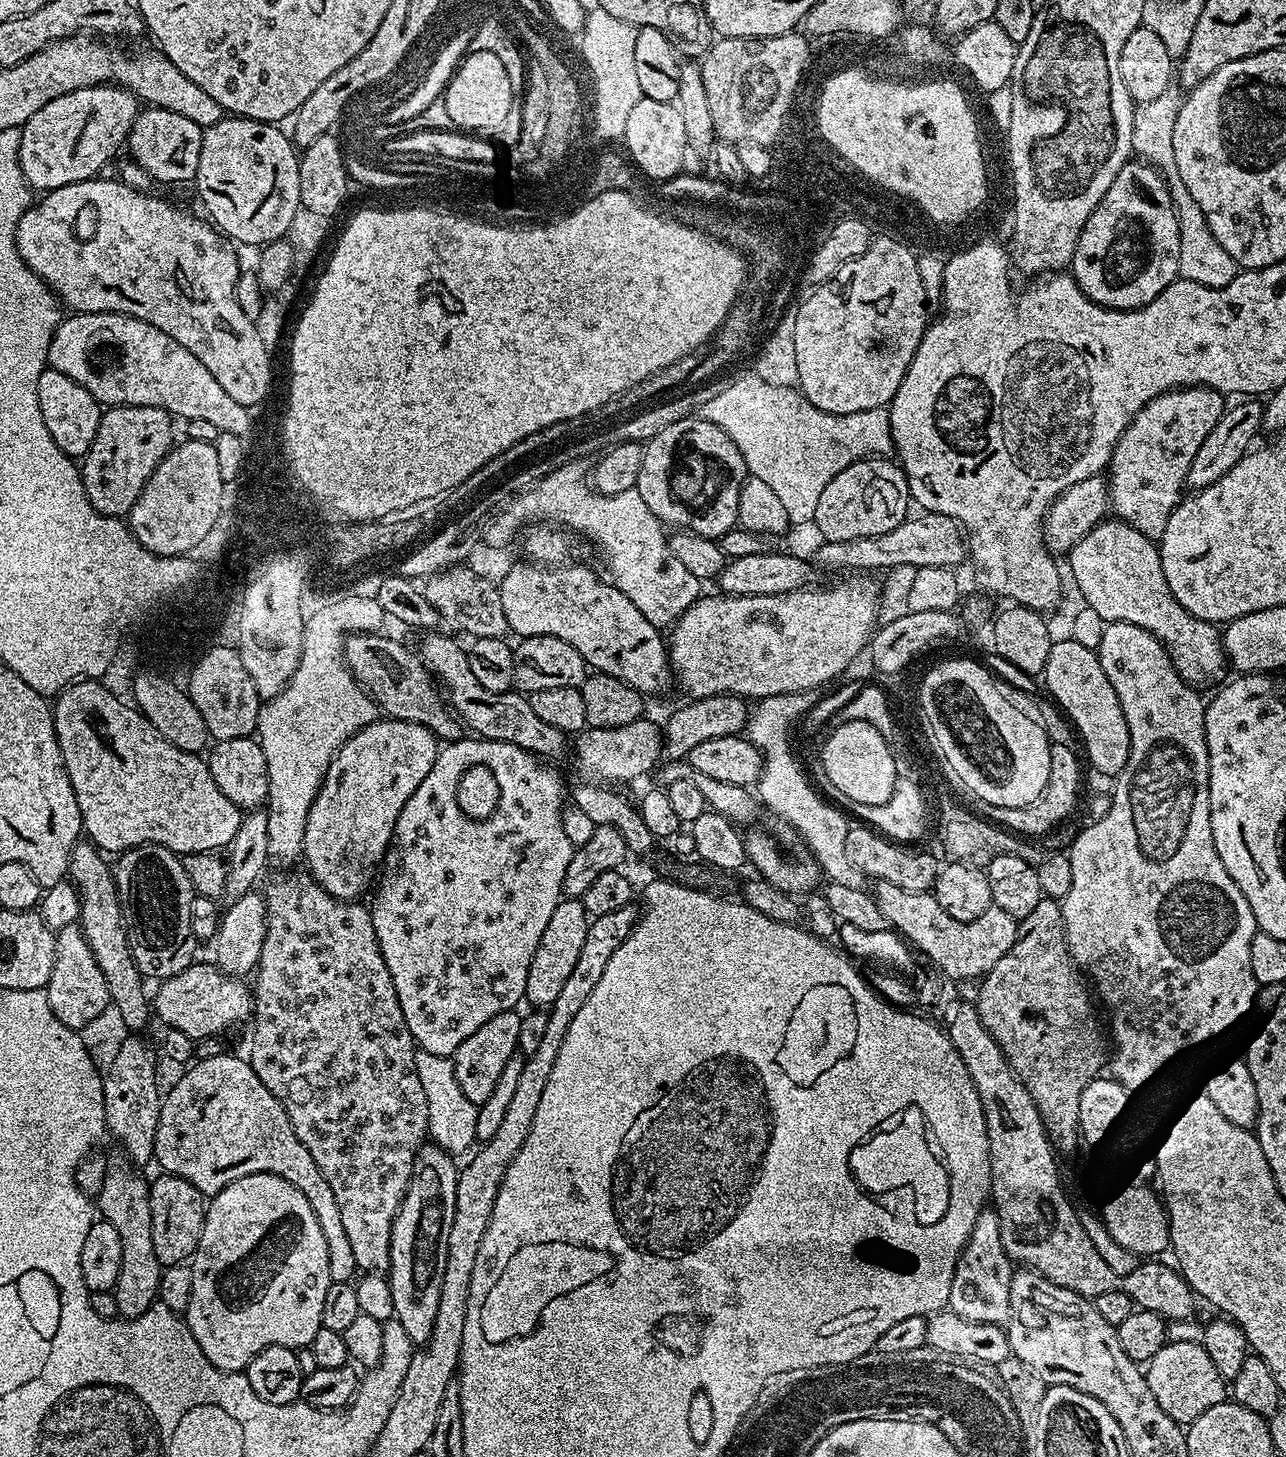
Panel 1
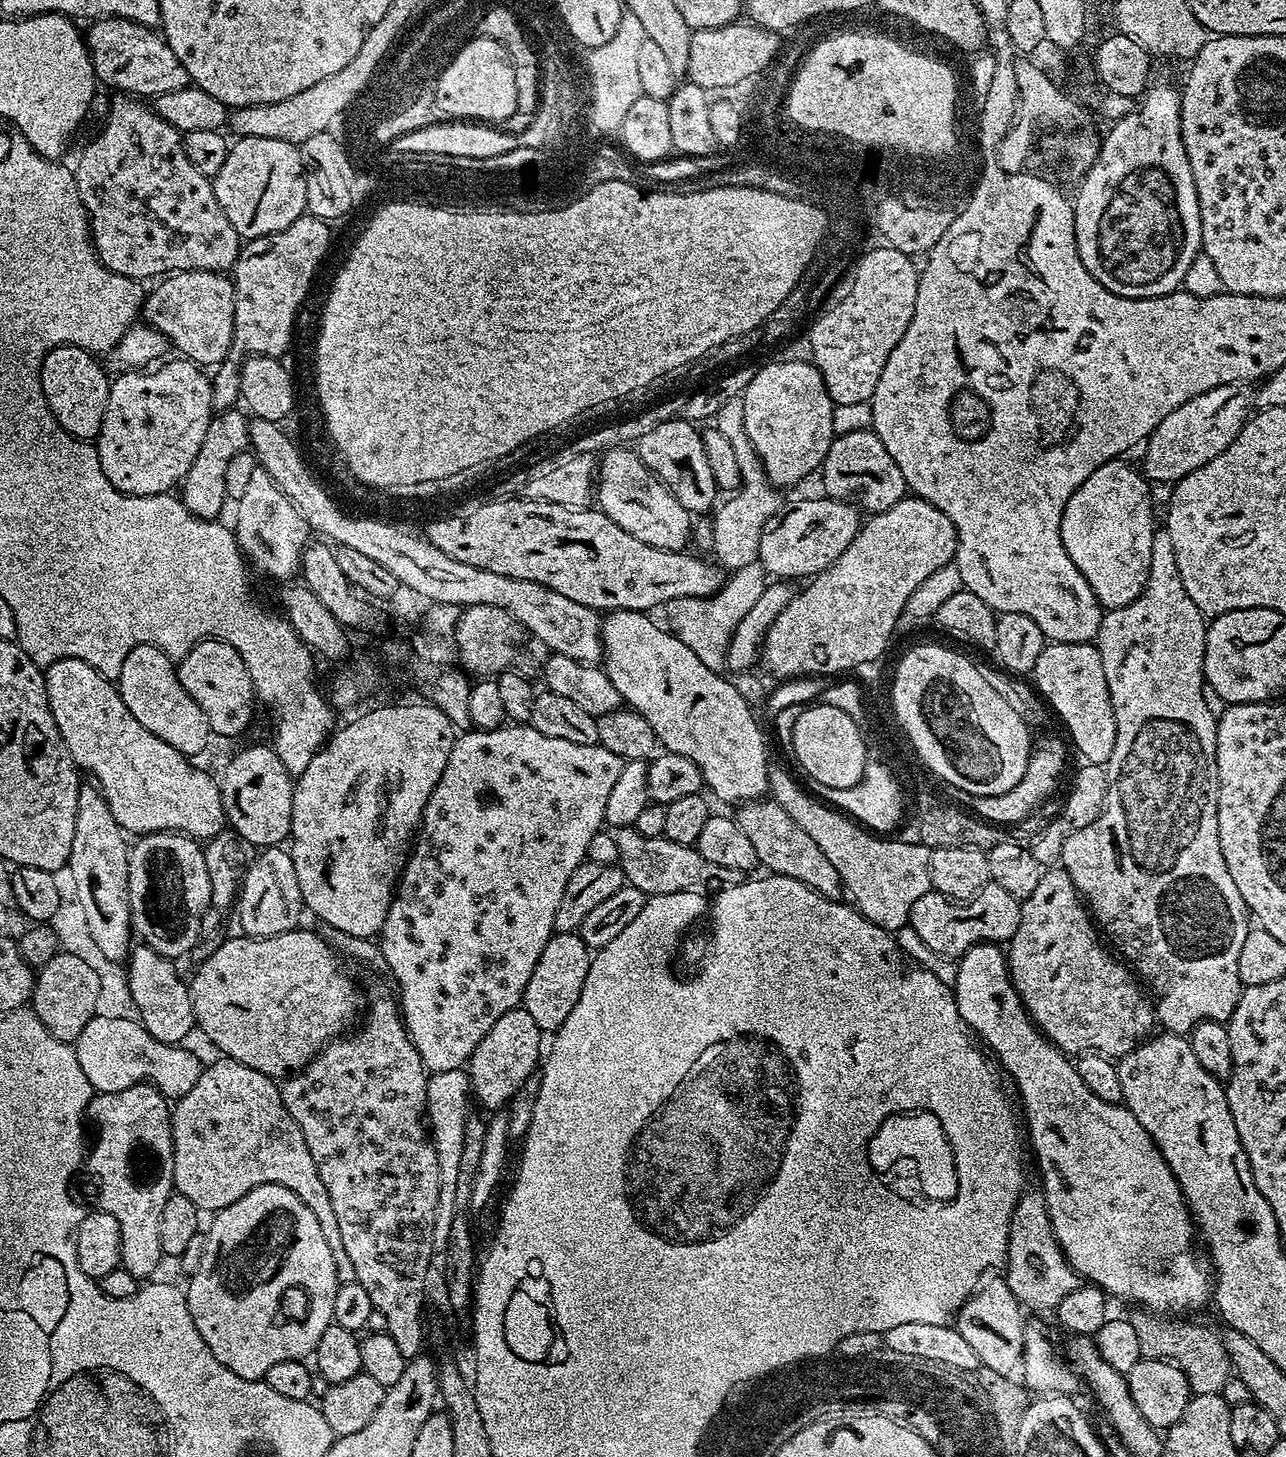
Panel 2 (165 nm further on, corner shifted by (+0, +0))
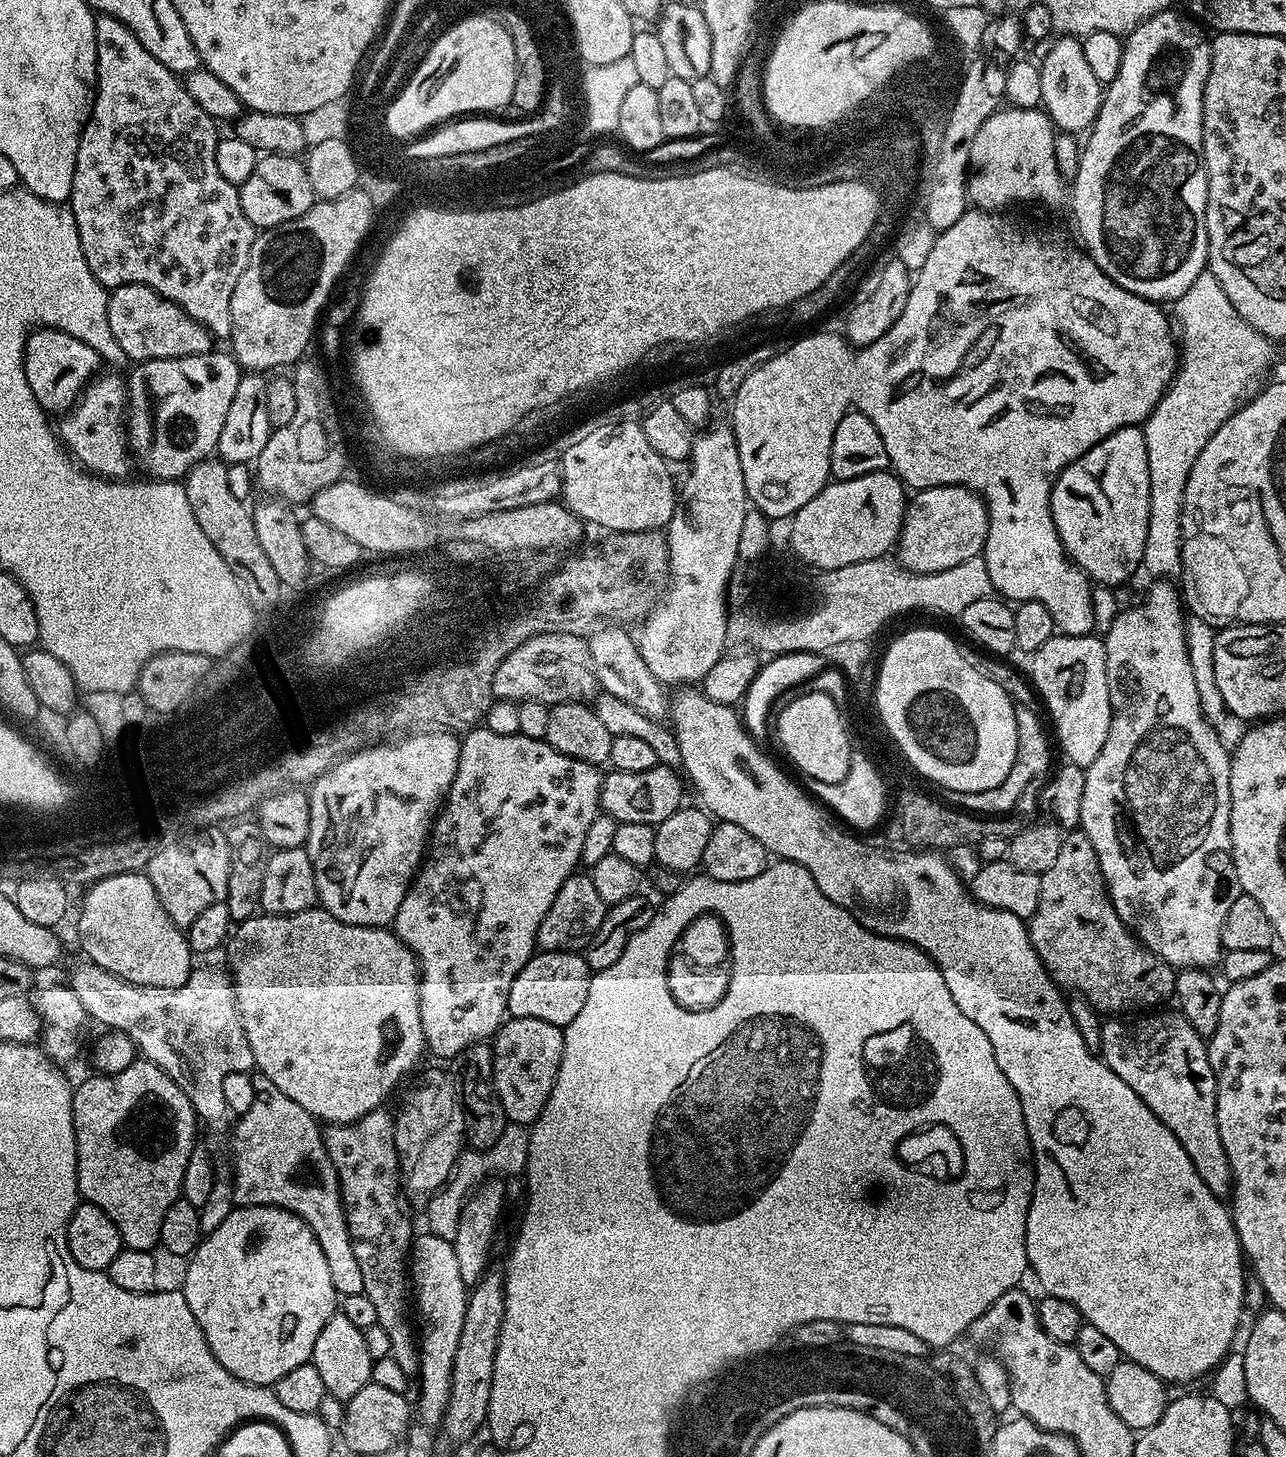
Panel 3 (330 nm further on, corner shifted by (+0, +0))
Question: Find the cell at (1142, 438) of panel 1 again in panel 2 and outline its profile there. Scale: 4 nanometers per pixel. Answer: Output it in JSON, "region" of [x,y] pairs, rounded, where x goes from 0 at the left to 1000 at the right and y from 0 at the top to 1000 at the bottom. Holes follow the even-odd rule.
{"region":[[[900,362],[894,380],[894,394],[890,400],[890,404],[886,406],[886,410],[872,417],[861,418],[854,430],[854,435],[851,440],[854,449],[857,452],[857,463],[860,463],[860,471],[863,474],[865,487],[868,493],[866,515],[860,525],[862,533],[866,535],[862,539],[858,557],[852,563],[848,565],[848,567],[832,572],[828,576],[828,580],[826,581],[823,591],[827,598],[832,600],[850,632],[857,638],[864,650],[886,668],[889,675],[893,679],[896,677],[899,680],[897,686],[901,705],[904,704],[903,706],[915,710],[926,709],[927,705],[929,703],[934,703],[935,700],[953,701],[958,698],[960,690],[963,690],[963,685],[966,680],[963,671],[963,654],[966,652],[966,647],[969,647],[969,641],[972,636],[972,627],[967,620],[966,614],[963,614],[963,608],[960,608],[960,603],[956,603],[956,597],[953,597],[953,589],[950,589],[950,581],[947,578],[947,539],[949,539],[946,525],[947,492],[941,490],[941,485],[938,485],[938,479],[935,479],[935,474],[938,469],[936,441],[939,434],[936,421],[932,419],[932,416],[928,416],[928,413],[925,413],[925,408],[922,408],[922,402],[919,402],[919,397],[916,394],[916,383],[913,383],[913,375],[907,362]]]}

